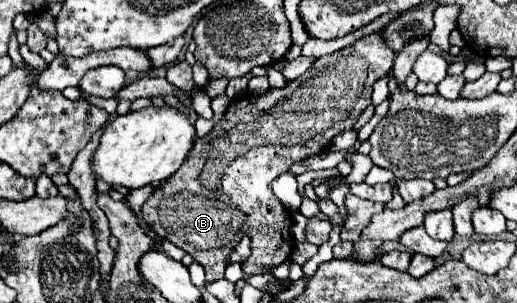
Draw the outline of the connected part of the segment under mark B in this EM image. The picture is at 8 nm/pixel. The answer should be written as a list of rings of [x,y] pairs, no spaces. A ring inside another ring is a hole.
[[[377,31],[357,39],[345,49],[317,59],[307,75],[289,81],[283,89],[269,89],[263,95],[245,93],[233,99],[223,119],[205,137],[199,137],[195,141],[195,149],[191,151],[185,165],[153,191],[153,195],[143,205],[141,217],[161,239],[171,241],[173,245],[189,253],[205,269],[207,283],[223,279],[223,271],[229,261],[227,257],[243,237],[251,237],[253,249],[251,257],[243,265],[243,271],[247,275],[265,273],[267,269],[281,265],[293,249],[293,217],[289,209],[283,207],[273,195],[271,181],[285,173],[291,163],[323,153],[337,133],[353,129],[359,115],[365,111],[367,105],[371,105],[373,83],[389,73],[389,69],[393,67],[393,59],[395,51],[391,51],[391,47],[387,49],[387,43],[383,43],[383,35],[379,35]]]

